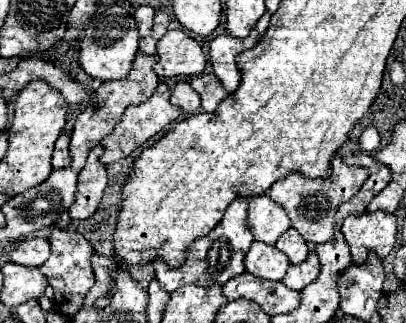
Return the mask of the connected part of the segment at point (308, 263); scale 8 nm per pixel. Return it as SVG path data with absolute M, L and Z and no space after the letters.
M310 251L306 261L288 267L288 273L284 275L282 283L288 285L290 289L304 289L308 283L312 283L318 277L318 273L320 273L318 255L314 251Z

